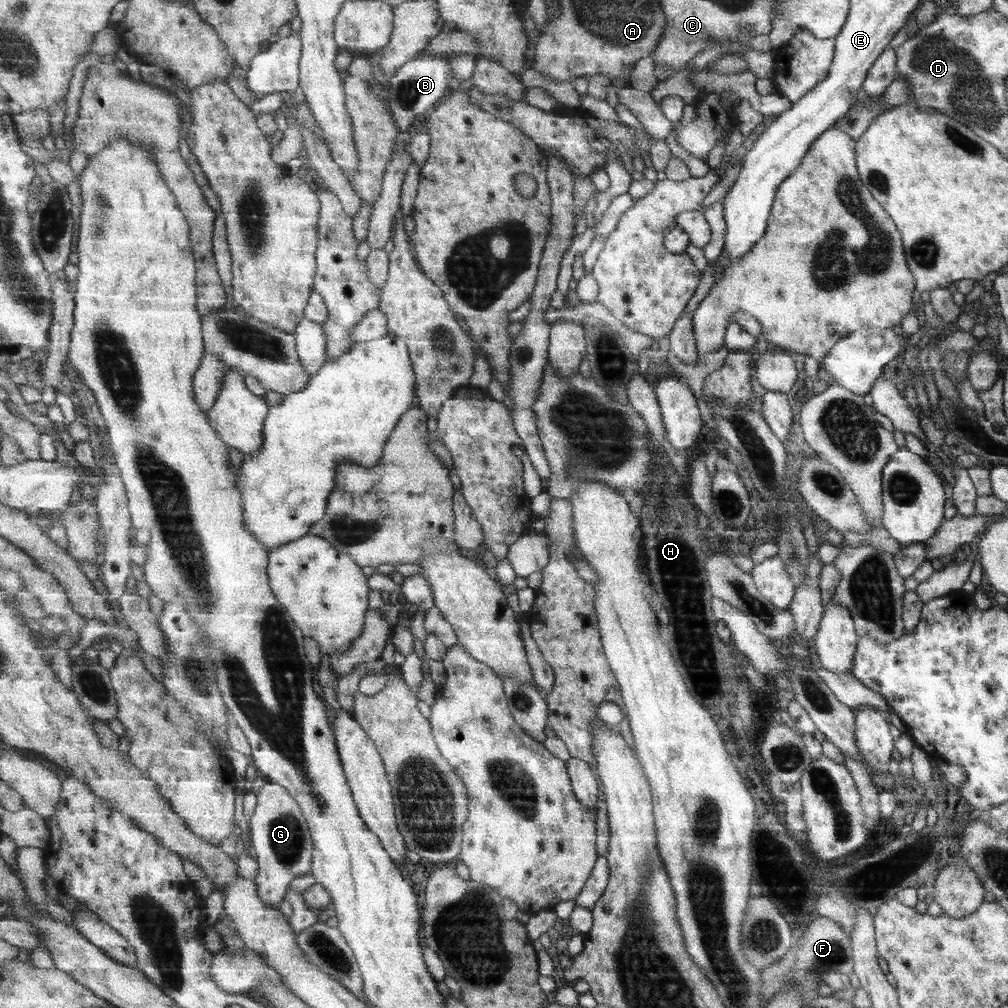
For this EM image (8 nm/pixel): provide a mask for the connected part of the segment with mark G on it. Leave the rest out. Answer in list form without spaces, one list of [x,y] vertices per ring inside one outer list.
[[[268,780],[259,791],[256,811],[249,821],[249,827],[252,846],[260,866],[254,881],[261,900],[269,908],[280,909],[291,882],[312,872],[314,842],[306,816],[287,788]]]

